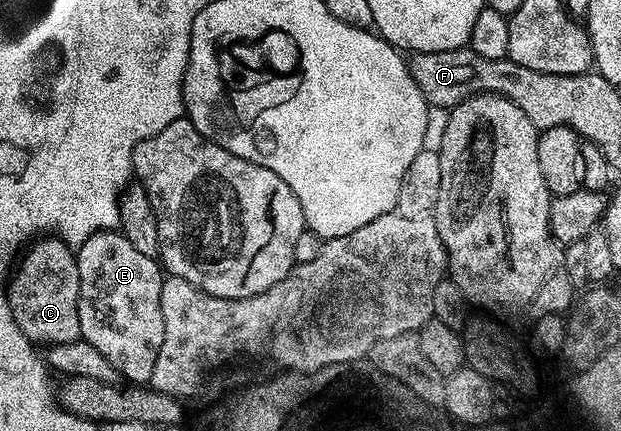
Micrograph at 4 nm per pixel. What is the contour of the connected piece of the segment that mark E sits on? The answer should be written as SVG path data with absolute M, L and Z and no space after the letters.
M101 230L77 247L77 320L79 337L93 344L120 379L150 383L155 357L163 339L161 284L165 274L154 258L137 252L123 233Z

